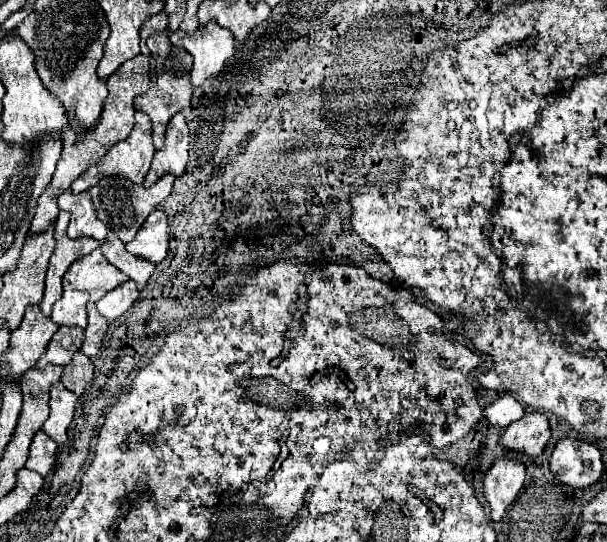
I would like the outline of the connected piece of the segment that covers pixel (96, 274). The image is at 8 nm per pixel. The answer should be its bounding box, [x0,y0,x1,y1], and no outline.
[52,249,128,327]

